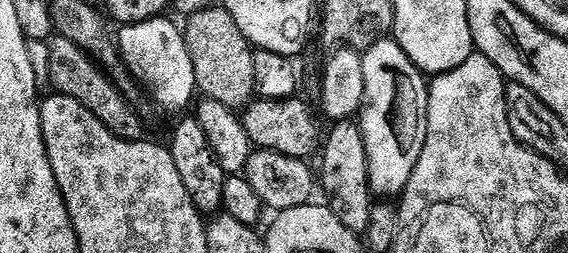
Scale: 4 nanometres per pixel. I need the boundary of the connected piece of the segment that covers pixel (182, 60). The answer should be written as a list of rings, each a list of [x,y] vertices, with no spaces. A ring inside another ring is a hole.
[[[168,16],[151,18],[133,26],[120,26],[120,35],[114,38],[118,53],[129,74],[141,87],[152,93],[152,98],[164,110],[184,110],[197,97],[194,64],[184,41],[181,27],[175,26]]]

